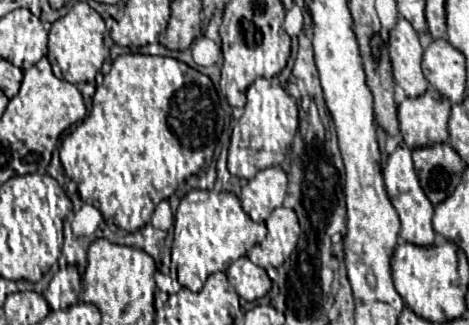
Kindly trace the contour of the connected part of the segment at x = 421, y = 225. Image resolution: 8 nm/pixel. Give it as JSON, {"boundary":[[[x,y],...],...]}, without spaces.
{"boundary":[[[404,142],[386,160],[386,166],[384,166],[384,184],[386,184],[388,198],[390,198],[392,206],[396,208],[396,212],[400,216],[400,222],[402,222],[400,238],[404,242],[416,242],[416,246],[432,246],[434,240],[436,240],[436,232],[432,228],[434,206],[426,198],[424,190],[420,188],[420,182],[418,182],[414,164],[412,164],[412,150]]]}

